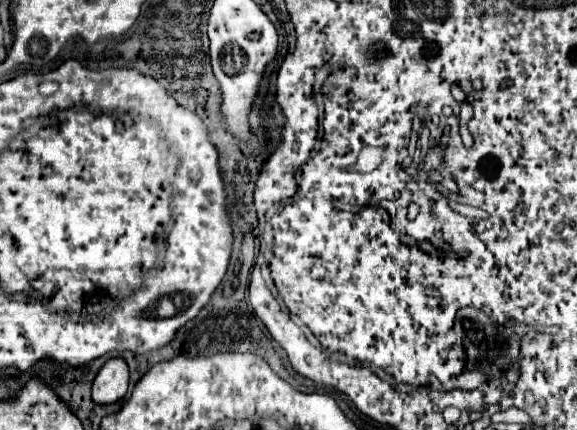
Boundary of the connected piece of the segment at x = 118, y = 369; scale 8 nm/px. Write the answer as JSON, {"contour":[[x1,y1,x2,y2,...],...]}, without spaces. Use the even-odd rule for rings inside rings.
{"contour":[[110,358,92,384,94,404,114,404,128,392,128,366,122,358]]}

